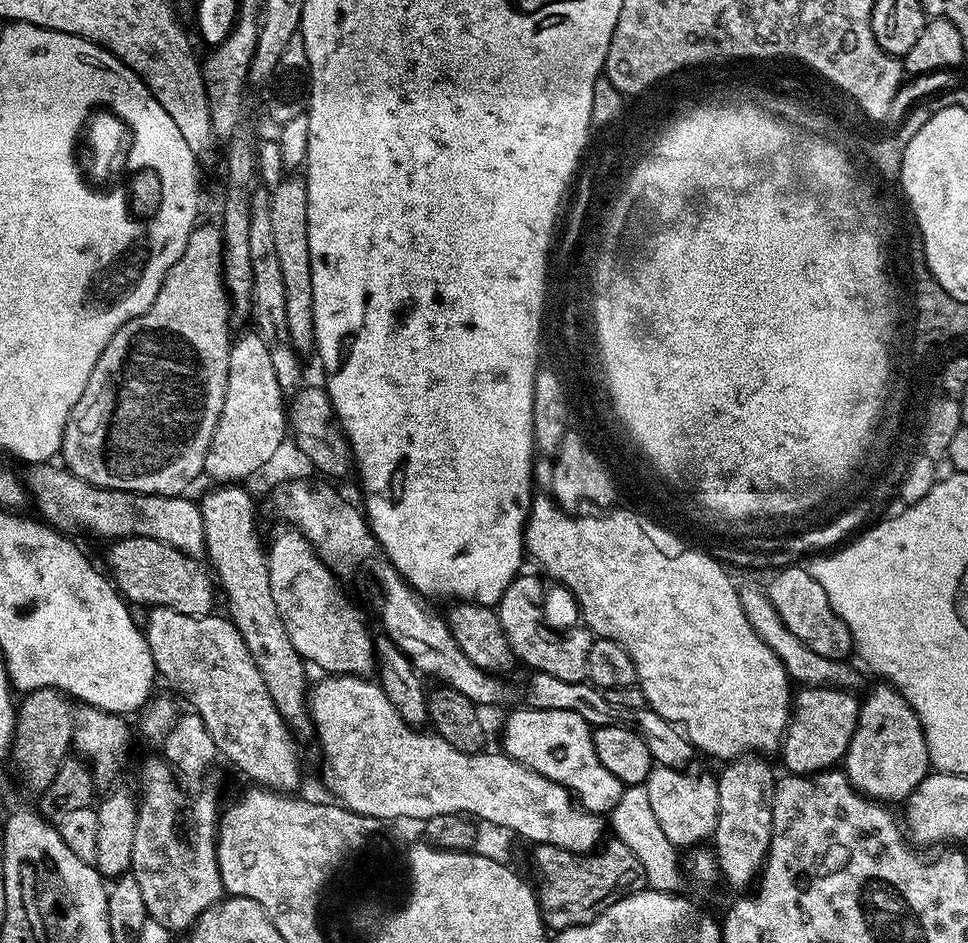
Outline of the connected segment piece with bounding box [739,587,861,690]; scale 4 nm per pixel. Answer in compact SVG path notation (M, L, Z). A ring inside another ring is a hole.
M741 587L739 593L742 610L746 614L754 634L758 634L758 638L762 638L762 642L766 642L766 646L770 646L770 650L774 650L774 654L780 659L786 671L788 671L789 677L797 685L810 688L856 690L856 687L860 684L861 669L859 667L856 669L854 665L848 664L852 662L849 662L847 659L831 660L830 658L822 658L822 654L814 654L814 650L810 650L810 646L806 646L806 642L794 638L794 634L790 634L790 630L786 630L786 622L782 622L782 618L778 618L778 610L774 610L768 593L763 587Z

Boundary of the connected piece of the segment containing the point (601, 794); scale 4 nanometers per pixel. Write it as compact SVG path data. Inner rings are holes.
M517 707L504 724L504 755L517 760L522 766L533 768L555 784L568 789L580 807L597 814L611 813L612 808L622 798L626 785L602 762L594 752L593 729L576 713L570 710L552 710Z

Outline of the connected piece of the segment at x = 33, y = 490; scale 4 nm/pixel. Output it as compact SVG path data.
M55 463L34 464L27 469L26 487L31 499L40 507L39 515L60 530L85 528L96 536L123 538L149 536L197 558L205 555L204 527L200 505L187 495L145 496L138 492L119 492L113 488L96 488Z

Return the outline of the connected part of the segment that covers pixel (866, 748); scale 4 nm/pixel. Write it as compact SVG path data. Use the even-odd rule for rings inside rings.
M876 682L868 692L868 697L860 700L860 717L858 726L854 730L854 738L850 738L850 746L846 750L842 761L842 771L857 792L868 797L869 800L878 800L888 806L896 806L907 801L908 795L930 774L928 762L928 747L922 726L918 722L918 714L902 698L902 694L887 682Z

